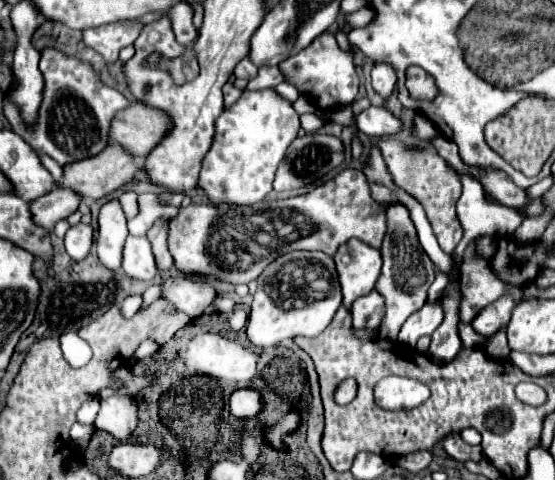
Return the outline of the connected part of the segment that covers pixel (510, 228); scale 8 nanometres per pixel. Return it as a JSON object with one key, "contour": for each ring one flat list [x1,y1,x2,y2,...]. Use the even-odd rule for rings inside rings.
{"contour":[[463,174,461,176,461,182,463,182,463,194,457,202,457,214,461,218,461,226,463,226,463,240,461,244,457,246,457,250,453,252,453,258,455,258,455,274,459,274,459,266,461,266,461,252,465,252,463,248,469,244,469,240,473,240,475,236,511,236,515,232,515,228,525,220,525,214,523,210,519,208,511,208,511,206,495,206,495,204,487,204,485,198,483,198,483,190,481,190,481,182,469,174]]}

